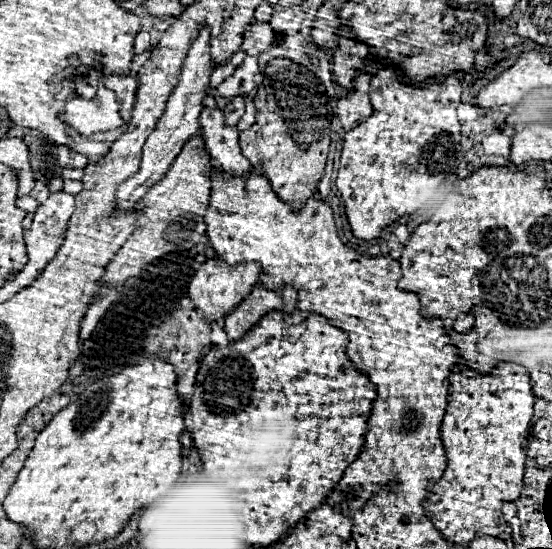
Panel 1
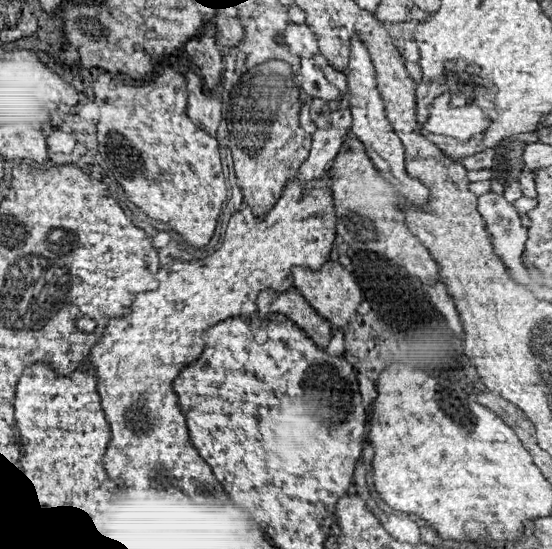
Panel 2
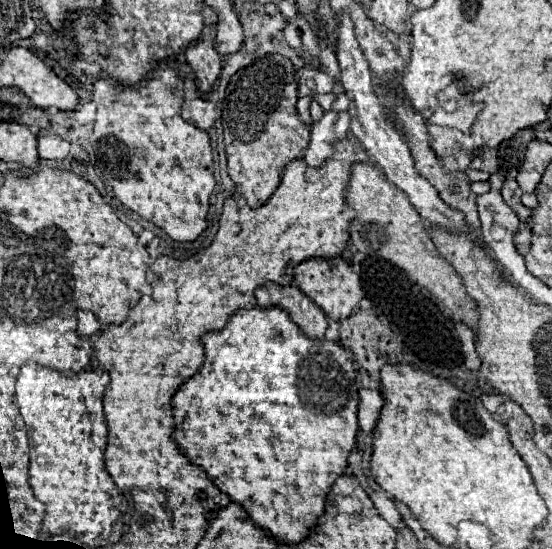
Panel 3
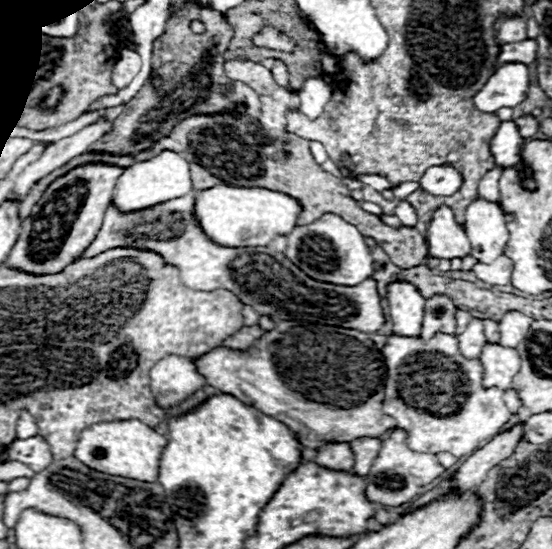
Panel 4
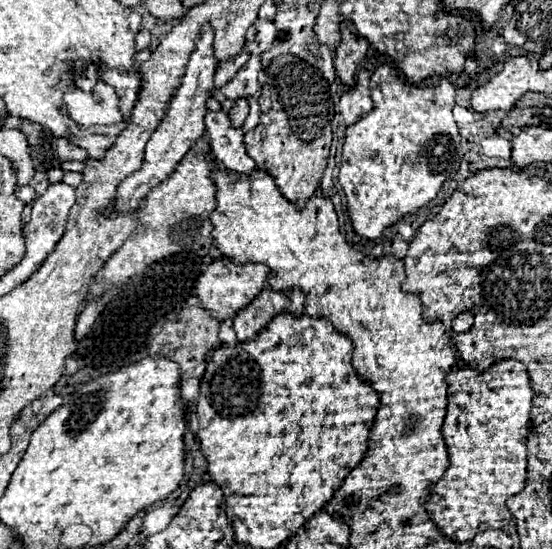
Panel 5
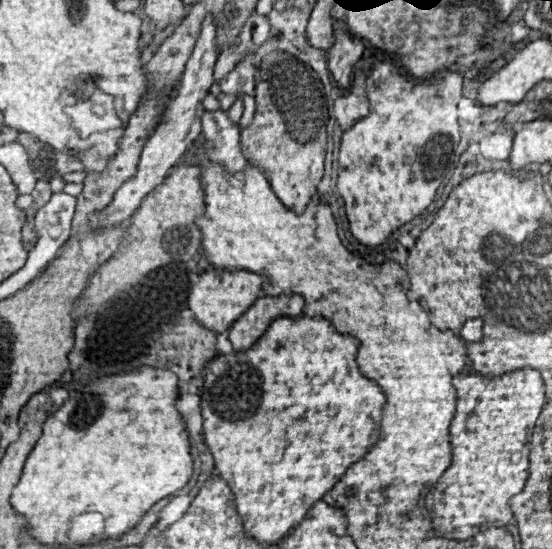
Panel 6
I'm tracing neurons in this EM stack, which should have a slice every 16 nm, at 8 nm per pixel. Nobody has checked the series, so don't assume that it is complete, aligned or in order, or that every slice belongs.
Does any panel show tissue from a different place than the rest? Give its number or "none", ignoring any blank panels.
4

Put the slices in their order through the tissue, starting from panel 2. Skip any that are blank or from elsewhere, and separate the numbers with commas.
2, 1, 5, 6, 3

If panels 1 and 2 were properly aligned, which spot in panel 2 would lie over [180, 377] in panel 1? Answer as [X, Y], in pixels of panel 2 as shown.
[374, 386]

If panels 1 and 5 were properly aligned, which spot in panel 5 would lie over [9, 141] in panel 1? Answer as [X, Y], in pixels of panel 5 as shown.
[7, 131]

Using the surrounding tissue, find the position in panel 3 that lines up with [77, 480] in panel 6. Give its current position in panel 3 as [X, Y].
[480, 489]

